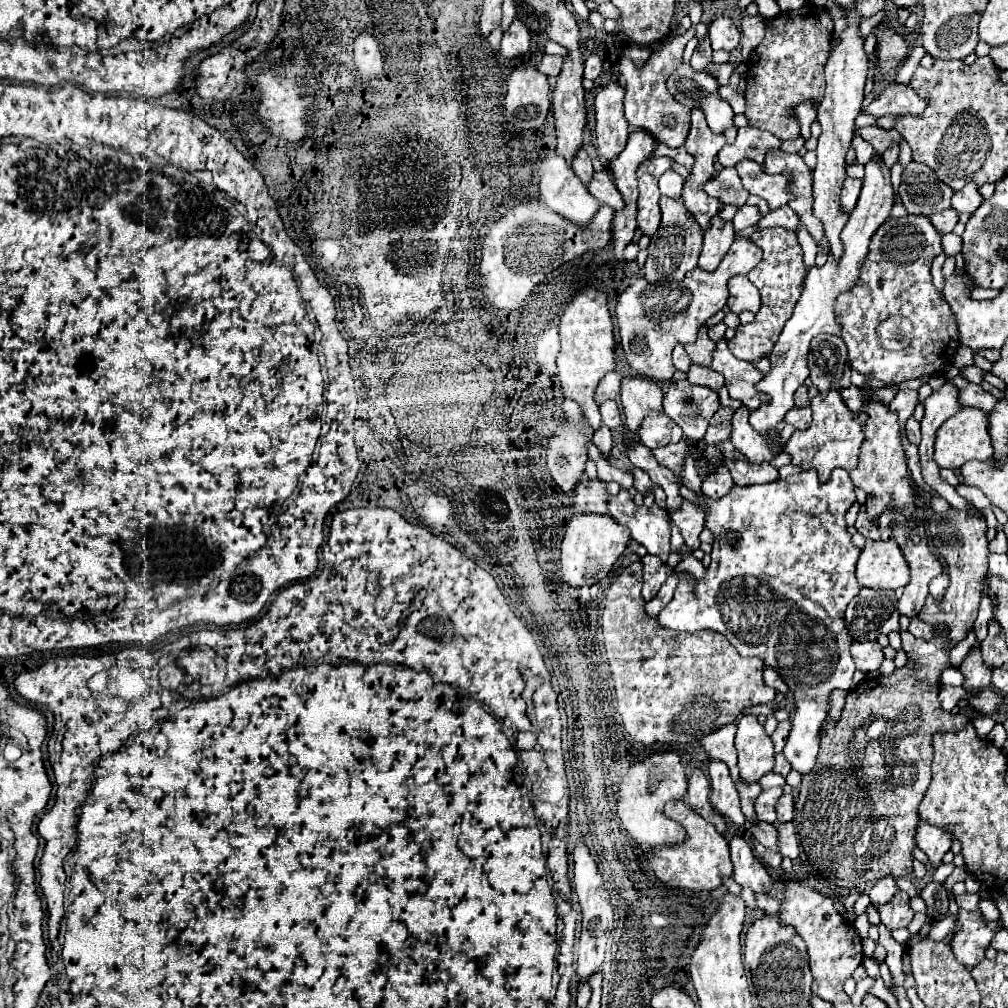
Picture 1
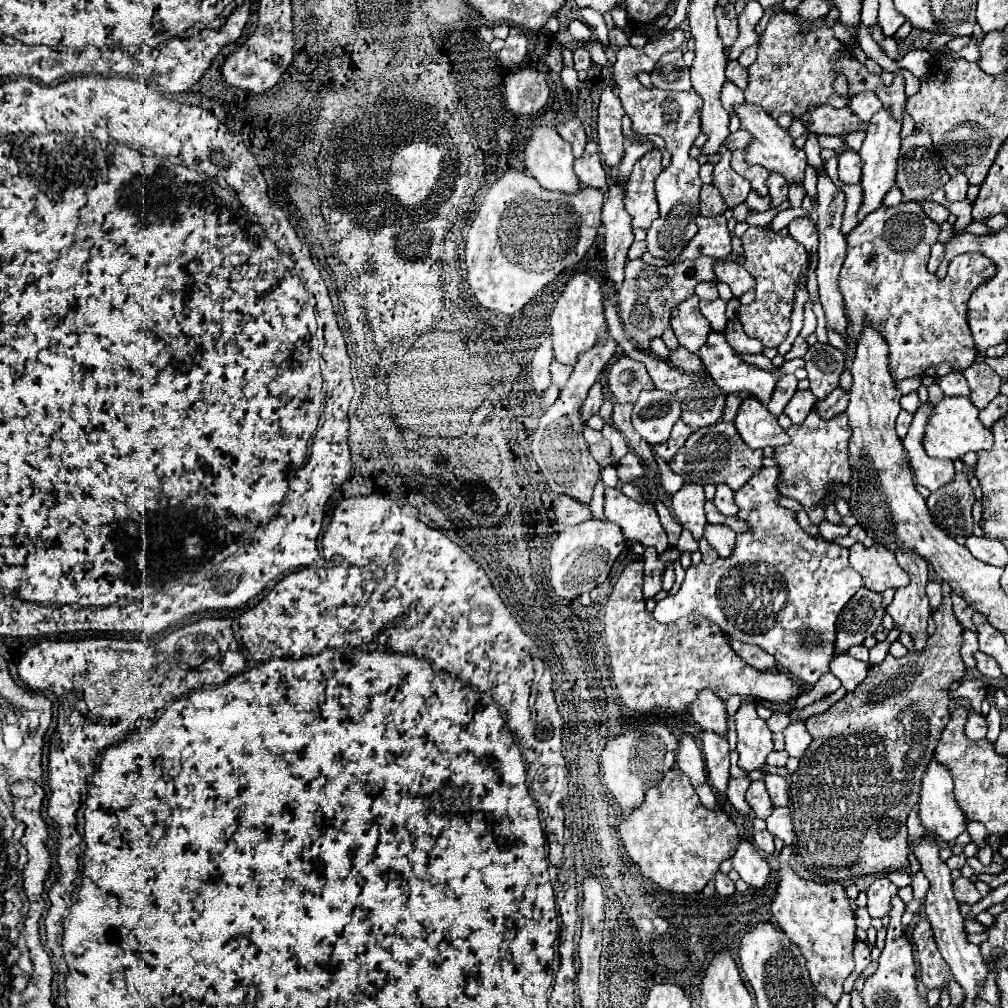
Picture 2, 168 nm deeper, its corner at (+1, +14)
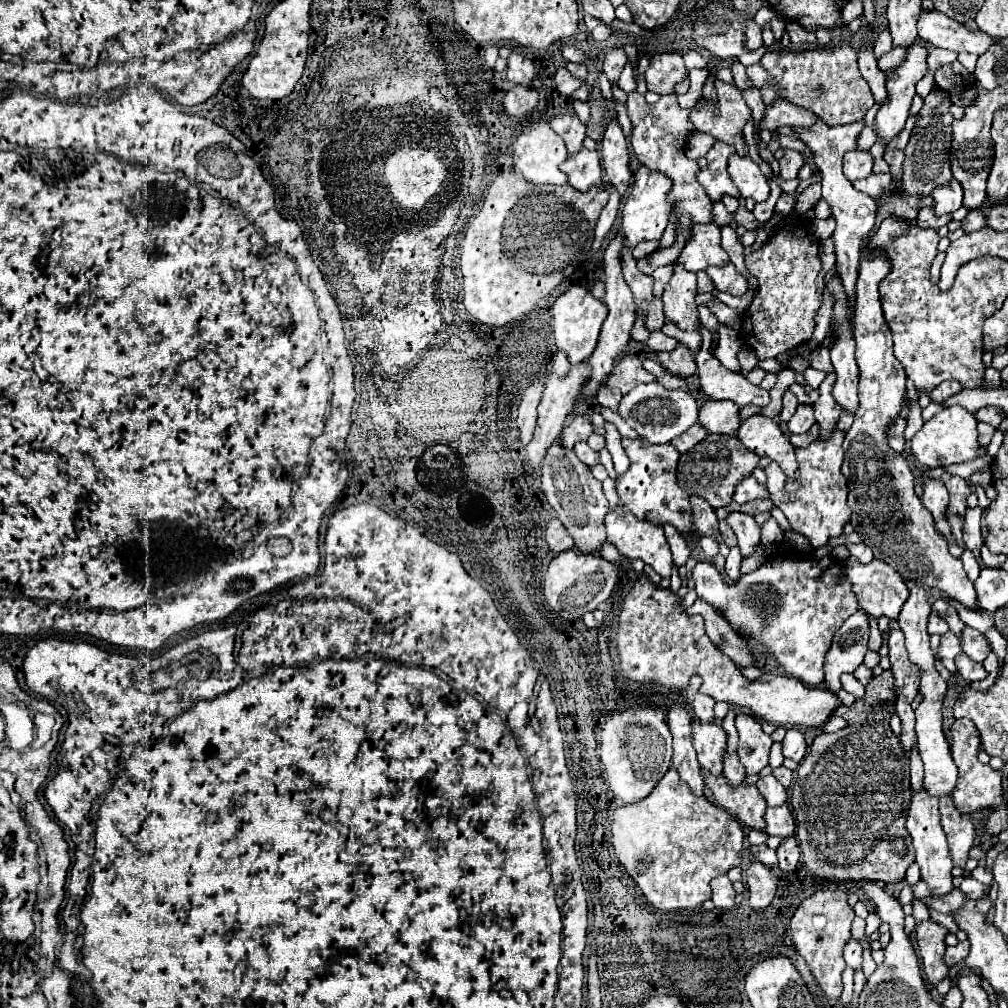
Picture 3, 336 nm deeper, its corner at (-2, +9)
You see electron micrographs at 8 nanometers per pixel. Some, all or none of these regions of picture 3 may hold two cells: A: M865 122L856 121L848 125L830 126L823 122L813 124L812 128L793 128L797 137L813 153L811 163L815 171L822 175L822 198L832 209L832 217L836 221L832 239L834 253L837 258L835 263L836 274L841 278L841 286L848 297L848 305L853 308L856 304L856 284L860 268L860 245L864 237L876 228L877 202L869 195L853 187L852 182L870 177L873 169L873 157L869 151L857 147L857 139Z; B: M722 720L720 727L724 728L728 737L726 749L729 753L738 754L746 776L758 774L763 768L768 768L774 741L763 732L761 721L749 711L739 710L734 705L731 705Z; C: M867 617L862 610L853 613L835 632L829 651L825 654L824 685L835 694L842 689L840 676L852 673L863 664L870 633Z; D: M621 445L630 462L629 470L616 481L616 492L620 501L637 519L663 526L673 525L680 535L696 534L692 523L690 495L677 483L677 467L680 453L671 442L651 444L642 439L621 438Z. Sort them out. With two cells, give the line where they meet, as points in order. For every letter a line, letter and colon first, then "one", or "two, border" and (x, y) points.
A: two, border (857, 148), (849, 150), (841, 160), (842, 173), (851, 182)
B: two, border (739, 710), (734, 718), (734, 727), (738, 736), (737, 751)
C: one
D: one

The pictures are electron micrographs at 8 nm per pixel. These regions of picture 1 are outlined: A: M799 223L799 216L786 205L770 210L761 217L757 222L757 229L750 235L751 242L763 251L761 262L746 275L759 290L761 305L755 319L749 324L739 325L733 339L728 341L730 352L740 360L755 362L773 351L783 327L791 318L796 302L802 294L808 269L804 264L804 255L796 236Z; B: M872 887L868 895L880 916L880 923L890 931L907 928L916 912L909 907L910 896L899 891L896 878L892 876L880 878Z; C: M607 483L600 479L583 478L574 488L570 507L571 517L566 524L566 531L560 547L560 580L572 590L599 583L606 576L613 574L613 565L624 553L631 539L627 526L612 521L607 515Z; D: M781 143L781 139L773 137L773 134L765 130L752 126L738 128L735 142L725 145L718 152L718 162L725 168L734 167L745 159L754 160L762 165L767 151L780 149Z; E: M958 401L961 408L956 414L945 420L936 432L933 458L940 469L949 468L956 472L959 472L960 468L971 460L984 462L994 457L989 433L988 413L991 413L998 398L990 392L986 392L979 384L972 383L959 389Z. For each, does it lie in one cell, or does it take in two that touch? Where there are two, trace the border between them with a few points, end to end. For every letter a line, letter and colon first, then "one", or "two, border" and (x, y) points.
A: two, border (757, 229), (779, 226), (790, 229), (795, 233)
B: two, border (898, 891), (888, 902), (873, 905)
C: two, border (571, 514), (589, 514), (606, 515)
D: one
E: two, border (961, 407), (975, 407), (987, 413)

